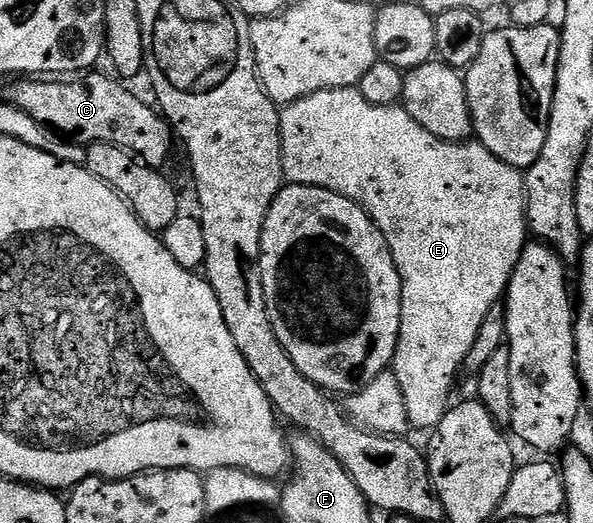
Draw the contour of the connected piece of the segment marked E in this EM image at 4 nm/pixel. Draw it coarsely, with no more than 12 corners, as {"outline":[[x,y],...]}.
{"outline":[[402,104],[279,114],[283,176],[401,275],[393,372],[434,430],[529,240],[524,174]]}

